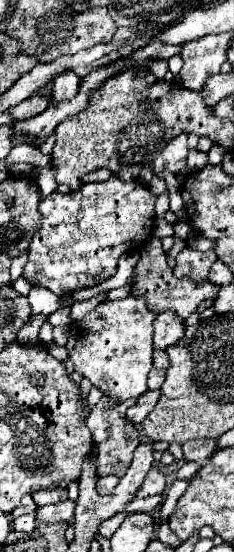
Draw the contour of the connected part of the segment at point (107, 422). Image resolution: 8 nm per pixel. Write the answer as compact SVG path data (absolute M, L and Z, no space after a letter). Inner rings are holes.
M101 398L97 408L93 408L93 412L87 418L87 428L93 434L93 442L99 446L99 452L97 452L97 466L99 466L97 474L99 476L109 476L109 474L115 474L119 478L125 476L129 462L133 458L133 450L139 446L139 430L125 416L131 402L133 402L133 398L129 402L117 404L117 408L109 408L107 398Z

